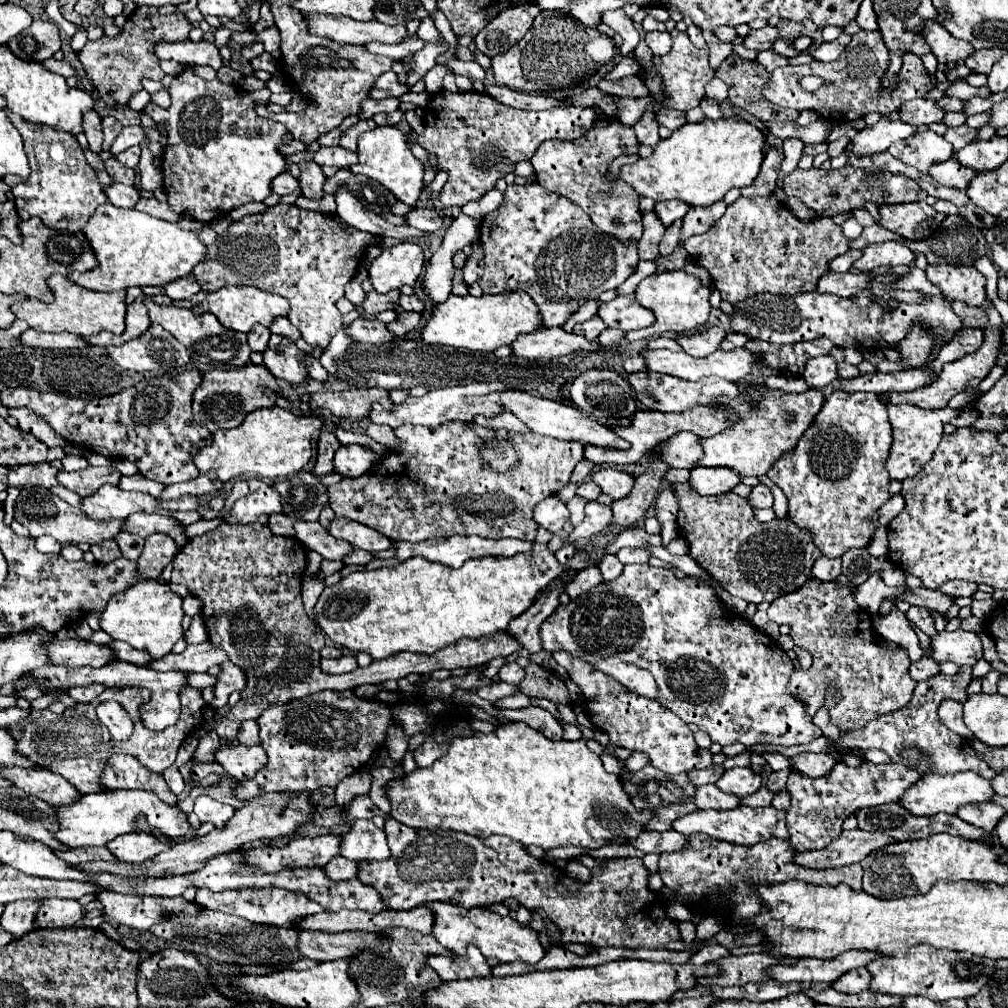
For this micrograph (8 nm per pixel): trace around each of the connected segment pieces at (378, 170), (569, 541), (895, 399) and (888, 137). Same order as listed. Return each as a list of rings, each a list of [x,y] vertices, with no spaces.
[[[375,127],[373,131],[365,131],[359,137],[359,149],[357,149],[359,161],[351,167],[353,173],[365,175],[373,181],[379,181],[385,189],[389,189],[401,203],[413,207],[417,203],[417,197],[423,189],[423,163],[413,157],[411,149],[405,143],[405,133],[401,133],[397,127]]]
[[[597,501],[587,503],[585,507],[585,519],[581,521],[581,525],[575,525],[573,531],[567,535],[565,545],[573,545],[579,539],[589,539],[593,535],[599,535],[601,531],[605,531],[611,523],[611,507],[601,505]]]
[[[1003,327],[985,329],[985,341],[983,341],[983,345],[975,353],[969,353],[969,355],[953,361],[953,363],[945,363],[939,379],[935,383],[931,383],[929,387],[923,387],[919,391],[911,391],[911,393],[889,391],[885,403],[895,403],[895,405],[899,405],[899,403],[911,403],[911,405],[917,405],[921,409],[943,409],[943,407],[947,407],[947,401],[953,395],[957,395],[957,393],[961,393],[961,391],[965,391],[969,387],[977,387],[985,379],[985,375],[991,371],[991,367],[995,365],[995,359],[999,355],[999,347],[1001,347],[1001,329]]]
[[[897,113],[891,115],[883,115],[879,119],[879,123],[875,123],[873,127],[865,127],[863,131],[859,131],[853,139],[851,139],[851,153],[855,157],[871,157],[875,153],[887,151],[891,143],[899,141],[899,139],[907,139],[909,135],[915,133],[917,127],[903,123],[899,119]]]

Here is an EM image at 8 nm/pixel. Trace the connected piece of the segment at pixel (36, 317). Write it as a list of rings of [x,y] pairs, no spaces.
[[[51,275],[47,279],[47,285],[53,293],[53,303],[41,303],[37,299],[21,299],[11,305],[11,311],[17,319],[23,319],[31,329],[45,331],[45,333],[75,333],[75,335],[95,335],[99,331],[111,331],[115,335],[121,335],[125,331],[125,291],[115,293],[95,293],[87,291],[83,287],[77,287],[69,277],[65,275]]]

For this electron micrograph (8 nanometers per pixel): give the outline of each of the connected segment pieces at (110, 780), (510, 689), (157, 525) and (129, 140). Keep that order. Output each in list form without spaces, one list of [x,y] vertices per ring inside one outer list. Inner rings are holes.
[[[111,755],[107,761],[107,767],[101,775],[101,787],[105,791],[115,789],[141,789],[155,793],[163,803],[175,805],[177,795],[171,793],[165,779],[161,775],[155,775],[153,771],[147,771],[135,757],[131,755]]]
[[[495,683],[495,685],[489,685],[489,687],[483,687],[479,689],[479,697],[487,699],[489,703],[495,703],[497,699],[502,699],[509,695],[514,694],[518,690],[516,685],[508,683]]]
[[[139,513],[139,515],[129,515],[125,519],[127,527],[125,531],[127,533],[133,533],[133,535],[139,535],[139,537],[149,537],[153,533],[167,533],[175,539],[175,543],[179,547],[183,547],[187,543],[187,537],[185,537],[185,525],[179,523],[177,519],[173,517],[161,517],[161,515],[147,515],[147,513]]]
[[[123,127],[123,131],[113,141],[113,145],[111,145],[109,151],[113,155],[117,155],[117,153],[121,153],[121,151],[133,147],[133,145],[141,145],[141,141],[145,141],[145,133],[143,133],[141,127]]]

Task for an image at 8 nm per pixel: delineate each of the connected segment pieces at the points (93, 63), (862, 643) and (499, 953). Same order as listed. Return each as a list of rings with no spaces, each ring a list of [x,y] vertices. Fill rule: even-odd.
[[[137,7],[135,13],[127,17],[117,37],[103,35],[97,41],[87,41],[83,51],[79,53],[79,61],[87,77],[93,81],[95,89],[99,91],[101,99],[105,101],[105,105],[123,109],[127,107],[129,97],[135,91],[143,89],[141,81],[145,77],[153,81],[161,81],[165,75],[159,67],[159,59],[153,55],[153,45],[159,41],[185,41],[189,29],[191,29],[191,23],[185,17],[185,13],[161,15],[157,7]],[[147,15],[151,19],[147,19]]]
[[[809,579],[801,589],[775,599],[767,615],[779,625],[787,623],[795,645],[813,655],[813,665],[807,671],[795,669],[789,679],[791,695],[807,707],[811,717],[817,711],[817,693],[825,693],[829,687],[837,687],[843,693],[843,699],[830,711],[831,721],[839,729],[859,729],[911,699],[917,683],[907,673],[911,661],[905,649],[887,651],[879,647],[869,613],[855,603],[849,587],[835,581],[819,583]]]
[[[427,903],[431,911],[435,911],[435,939],[457,953],[465,953],[467,945],[473,943],[483,951],[485,957],[497,957],[501,963],[511,963],[511,961],[525,961],[525,963],[537,963],[545,951],[541,943],[537,941],[537,933],[529,927],[521,927],[515,919],[511,917],[501,917],[485,907],[473,907],[473,909],[463,909],[455,907],[449,903]]]

